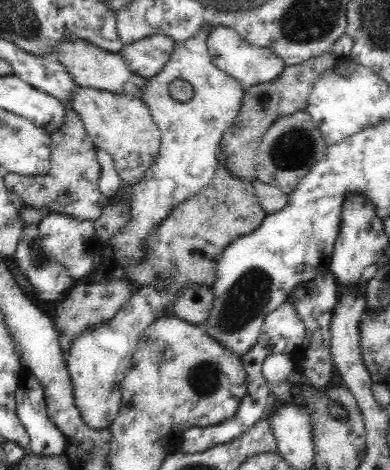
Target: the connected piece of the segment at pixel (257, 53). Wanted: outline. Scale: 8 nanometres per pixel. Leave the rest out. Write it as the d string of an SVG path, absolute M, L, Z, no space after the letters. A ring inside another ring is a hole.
M213 26L209 30L206 45L213 64L229 76L237 79L244 87L271 82L285 68L283 59L279 58L272 50L249 44L236 30L227 26Z

